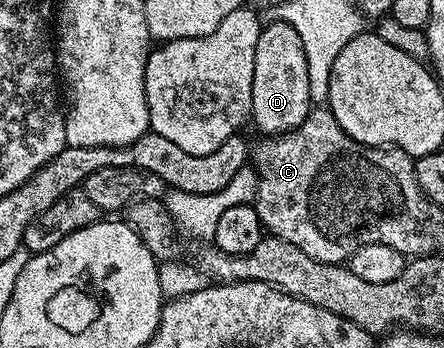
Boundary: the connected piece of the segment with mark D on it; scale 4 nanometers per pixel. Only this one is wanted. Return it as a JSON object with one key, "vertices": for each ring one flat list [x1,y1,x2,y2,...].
{"vertices":[[278,18,273,19,273,24,265,23,254,50,251,123,256,123,265,137,280,136,300,126,313,107,310,74,306,74,306,50,302,50,298,30]]}

